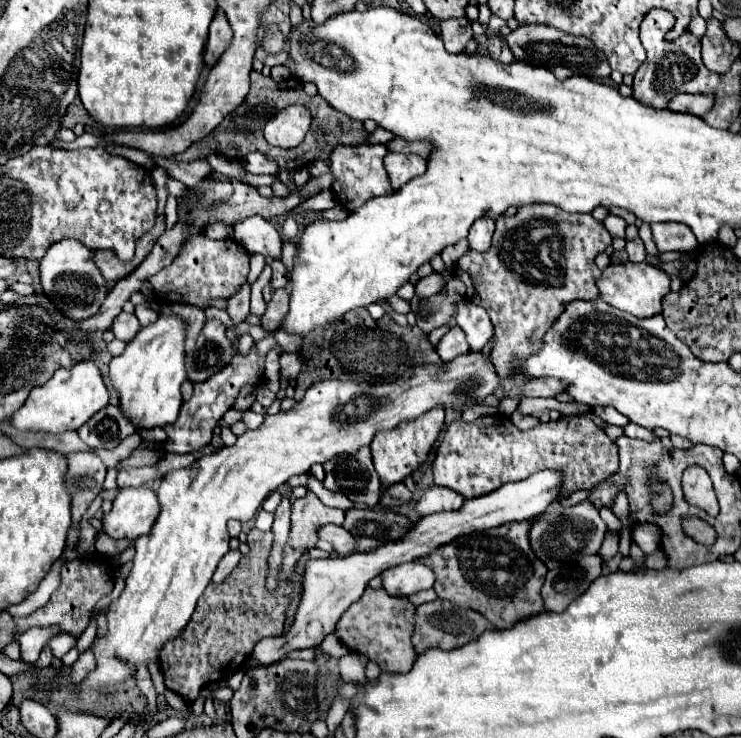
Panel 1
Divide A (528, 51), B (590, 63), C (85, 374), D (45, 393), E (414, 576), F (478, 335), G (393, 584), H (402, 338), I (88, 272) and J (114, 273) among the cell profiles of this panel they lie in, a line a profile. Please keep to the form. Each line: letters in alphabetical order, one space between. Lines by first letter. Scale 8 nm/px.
A B
C D
E G
F
H
I
J

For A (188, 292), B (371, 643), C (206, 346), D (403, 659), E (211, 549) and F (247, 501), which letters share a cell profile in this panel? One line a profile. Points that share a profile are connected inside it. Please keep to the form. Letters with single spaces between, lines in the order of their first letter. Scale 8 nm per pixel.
A
B D
C
E F

